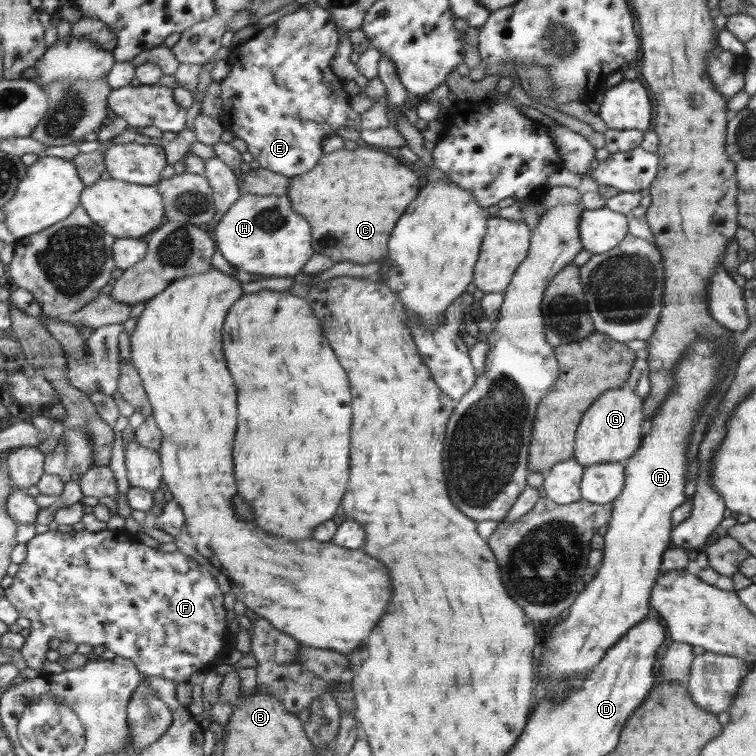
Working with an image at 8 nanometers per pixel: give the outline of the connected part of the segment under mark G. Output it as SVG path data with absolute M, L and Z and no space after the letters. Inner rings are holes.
M627 385L610 388L600 395L591 404L591 408L588 408L579 424L573 458L587 468L592 464L621 463L631 457L639 450L645 431L646 416L642 414L643 399Z

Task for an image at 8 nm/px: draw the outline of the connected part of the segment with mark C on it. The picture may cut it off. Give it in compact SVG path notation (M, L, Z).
M364 144L356 150L336 150L331 154L324 154L324 160L312 172L294 175L288 183L287 196L291 204L296 204L295 211L302 216L308 216L312 220L312 228L316 228L316 254L324 254L336 262L350 260L351 262L368 264L369 262L384 262L384 256L388 255L388 236L390 230L396 226L398 218L404 214L406 206L416 198L420 192L420 176L400 164L394 156L376 150L376 147Z

